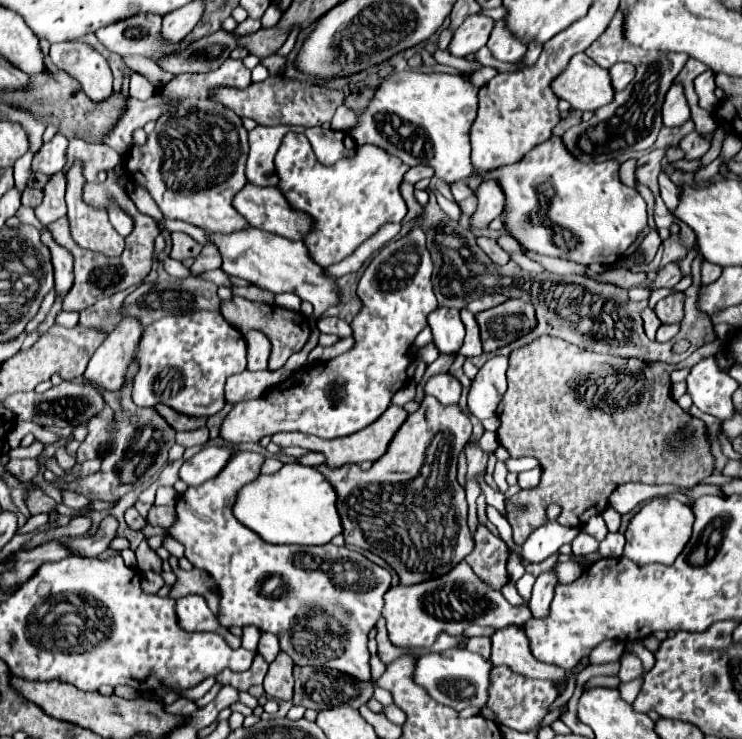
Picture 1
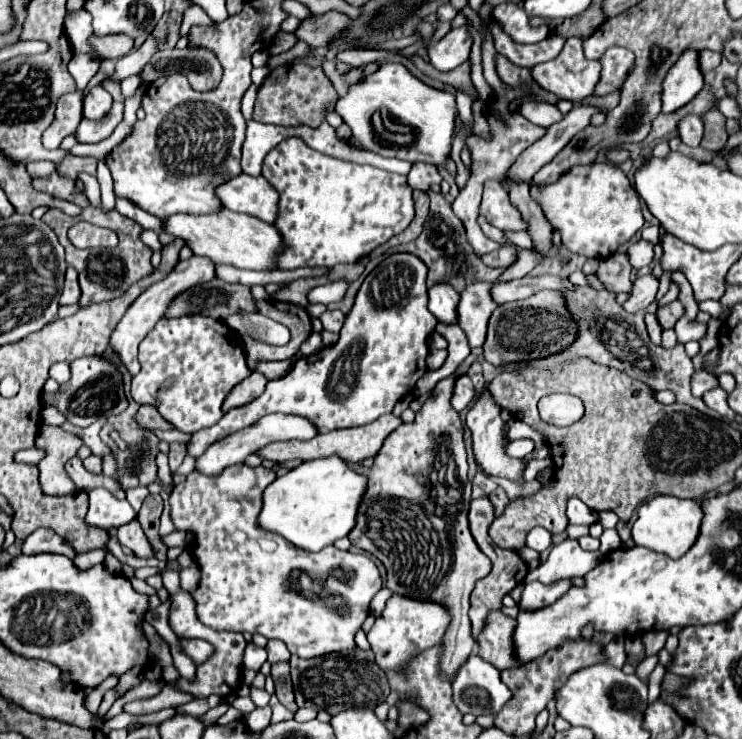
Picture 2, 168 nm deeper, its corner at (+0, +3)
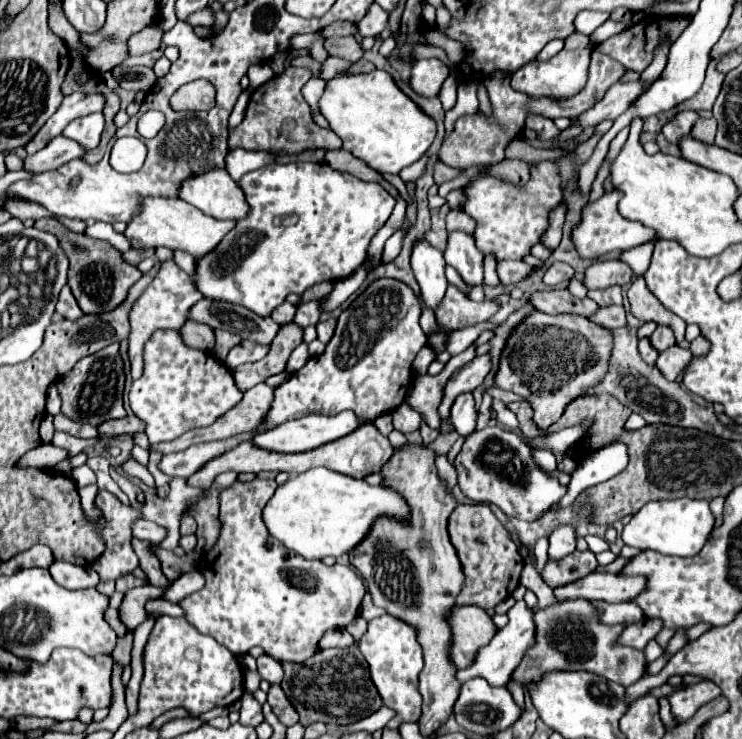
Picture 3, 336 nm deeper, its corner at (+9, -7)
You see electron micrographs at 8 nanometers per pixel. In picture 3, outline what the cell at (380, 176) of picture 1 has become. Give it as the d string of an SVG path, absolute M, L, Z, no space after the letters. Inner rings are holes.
M326 162L268 164L248 172L238 186L246 196L250 212L246 218L236 220L236 226L208 256L196 260L192 282L204 298L240 304L258 316L270 316L288 294L302 294L324 280L336 282L348 278L364 262L370 238L386 224L396 204L394 196L378 182L364 182L348 172L330 168Z

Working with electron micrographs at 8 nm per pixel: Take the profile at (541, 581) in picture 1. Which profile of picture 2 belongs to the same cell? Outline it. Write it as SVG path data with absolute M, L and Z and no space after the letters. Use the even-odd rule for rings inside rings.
M563 540L561 544L553 546L549 552L549 558L539 564L533 572L527 574L524 582L527 584L537 582L557 582L561 578L575 578L585 576L589 570L593 570L603 560L601 552L587 552L581 546L577 546L577 540Z

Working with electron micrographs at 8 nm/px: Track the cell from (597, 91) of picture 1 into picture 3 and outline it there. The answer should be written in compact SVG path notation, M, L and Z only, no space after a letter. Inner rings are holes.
M574 32L572 36L566 38L566 46L560 54L554 58L540 62L528 62L522 68L518 68L512 74L512 88L530 96L556 96L556 98L568 98L580 92L586 84L588 78L588 62L590 62L590 52L592 52L592 42L588 36Z

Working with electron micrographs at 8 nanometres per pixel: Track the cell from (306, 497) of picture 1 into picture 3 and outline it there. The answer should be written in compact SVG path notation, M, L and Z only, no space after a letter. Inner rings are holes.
M314 468L292 476L286 484L278 486L276 494L264 508L268 532L286 548L308 560L348 554L360 544L360 540L364 540L364 536L368 536L372 524L382 516L398 522L410 520L410 508L400 492L388 486L370 486L364 480L348 478L328 468Z

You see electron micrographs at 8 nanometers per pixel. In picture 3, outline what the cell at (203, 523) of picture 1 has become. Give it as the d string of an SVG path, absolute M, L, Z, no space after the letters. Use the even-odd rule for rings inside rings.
M256 478L256 480L246 482L246 484L234 482L228 490L222 492L222 496L220 496L220 522L222 522L222 532L220 532L220 538L218 538L216 546L210 550L210 554L206 554L206 556L200 560L200 572L202 572L204 578L206 578L206 586L204 586L202 590L198 590L198 592L186 596L186 598L180 602L180 606L184 608L186 618L188 618L188 622L190 622L192 626L196 626L202 634L212 636L218 644L226 646L234 656L244 656L244 654L248 654L250 648L260 646L260 648L266 650L266 654L270 654L272 658L276 658L276 660L280 660L280 662L304 662L306 658L310 658L310 656L316 652L316 642L324 636L326 630L330 630L330 628L346 628L346 626L358 616L362 598L364 598L364 594L366 594L366 588L364 588L362 578L360 578L350 566L342 566L342 564L326 566L326 564L320 562L320 560L306 560L306 558L302 558L300 554L296 554L296 552L284 548L284 544L280 544L276 538L272 538L272 536L266 532L266 524L264 524L264 520L262 520L262 508L264 508L264 506L268 504L268 500L274 496L276 488L278 488L276 480L260 480L260 478Z

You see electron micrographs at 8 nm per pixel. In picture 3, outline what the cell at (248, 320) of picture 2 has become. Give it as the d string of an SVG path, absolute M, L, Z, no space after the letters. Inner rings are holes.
M242 340L240 346L232 348L232 352L228 354L226 358L226 366L230 370L234 370L236 366L244 364L244 362L254 362L254 360L260 360L268 354L268 346L262 346L262 344L256 344L256 342L250 342L250 340Z

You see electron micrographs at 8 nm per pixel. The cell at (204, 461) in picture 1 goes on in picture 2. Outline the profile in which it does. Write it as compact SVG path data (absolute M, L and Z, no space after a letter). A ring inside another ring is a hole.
M269 414L265 418L261 418L259 422L255 422L253 426L245 428L245 430L239 430L235 434L229 434L229 438L223 438L215 444L211 444L197 460L195 460L195 470L199 470L201 474L207 474L207 476L217 476L221 474L221 470L225 470L227 466L233 466L233 464L243 464L245 458L249 454L255 454L257 450L265 448L267 444L275 442L275 440L309 440L317 434L315 426L307 420L307 418L299 418L299 416L291 416L291 414Z

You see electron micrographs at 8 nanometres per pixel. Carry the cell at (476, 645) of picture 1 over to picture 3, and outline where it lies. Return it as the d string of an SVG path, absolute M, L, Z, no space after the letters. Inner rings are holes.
M470 504L458 506L452 510L448 518L448 534L452 546L458 552L458 560L464 568L464 588L456 596L456 604L476 604L486 608L494 608L504 602L520 584L520 572L524 560L518 552L518 546L510 538L510 532L498 522L488 504Z

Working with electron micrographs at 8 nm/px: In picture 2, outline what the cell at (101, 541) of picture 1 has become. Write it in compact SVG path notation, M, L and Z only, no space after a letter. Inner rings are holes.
M39 528L31 536L25 538L23 542L23 554L43 554L43 552L53 552L53 554L63 554L67 558L75 558L77 552L49 528Z

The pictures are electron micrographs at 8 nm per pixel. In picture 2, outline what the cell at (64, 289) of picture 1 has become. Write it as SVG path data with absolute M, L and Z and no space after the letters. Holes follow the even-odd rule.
M67 266L65 286L63 286L63 294L61 294L61 304L77 304L79 294L81 294L81 290L79 290L79 284L77 284L77 270Z

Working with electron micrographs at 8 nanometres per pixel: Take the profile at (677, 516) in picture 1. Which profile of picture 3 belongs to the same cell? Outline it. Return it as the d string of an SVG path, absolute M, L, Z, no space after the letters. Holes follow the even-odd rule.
M654 500L632 516L622 530L622 540L626 546L636 546L640 550L656 550L670 556L696 556L706 544L712 526L714 514L710 512L708 500Z

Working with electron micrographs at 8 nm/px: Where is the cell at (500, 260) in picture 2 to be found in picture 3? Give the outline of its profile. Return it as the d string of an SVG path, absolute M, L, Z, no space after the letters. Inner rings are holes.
M504 260L498 264L496 270L498 270L498 276L504 286L518 284L532 274L532 266L526 262L520 262L520 260Z

